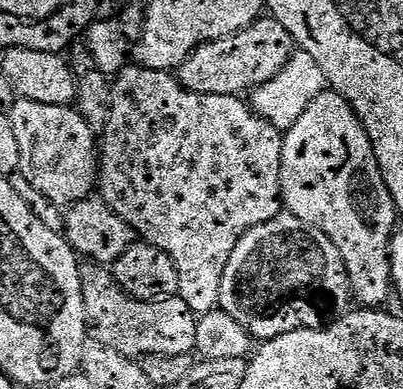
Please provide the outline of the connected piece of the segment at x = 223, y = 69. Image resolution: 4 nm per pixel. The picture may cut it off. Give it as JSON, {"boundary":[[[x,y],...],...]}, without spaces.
{"boundary":[[[274,21],[246,25],[241,31],[227,36],[225,39],[216,40],[213,43],[203,44],[197,47],[188,57],[183,60],[180,67],[175,71],[175,79],[190,95],[202,97],[222,97],[221,95],[241,95],[244,91],[256,92],[267,81],[274,79],[286,70],[289,63],[289,47],[291,40],[289,34],[281,24]]]}

